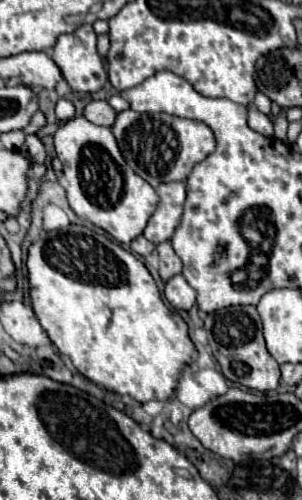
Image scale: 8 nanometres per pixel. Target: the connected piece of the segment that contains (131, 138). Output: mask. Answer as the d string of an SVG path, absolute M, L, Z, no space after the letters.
M132 109L122 111L116 117L112 133L130 169L152 187L158 187L160 183L186 181L192 167L204 161L216 147L214 133L208 125L168 113L138 113Z

